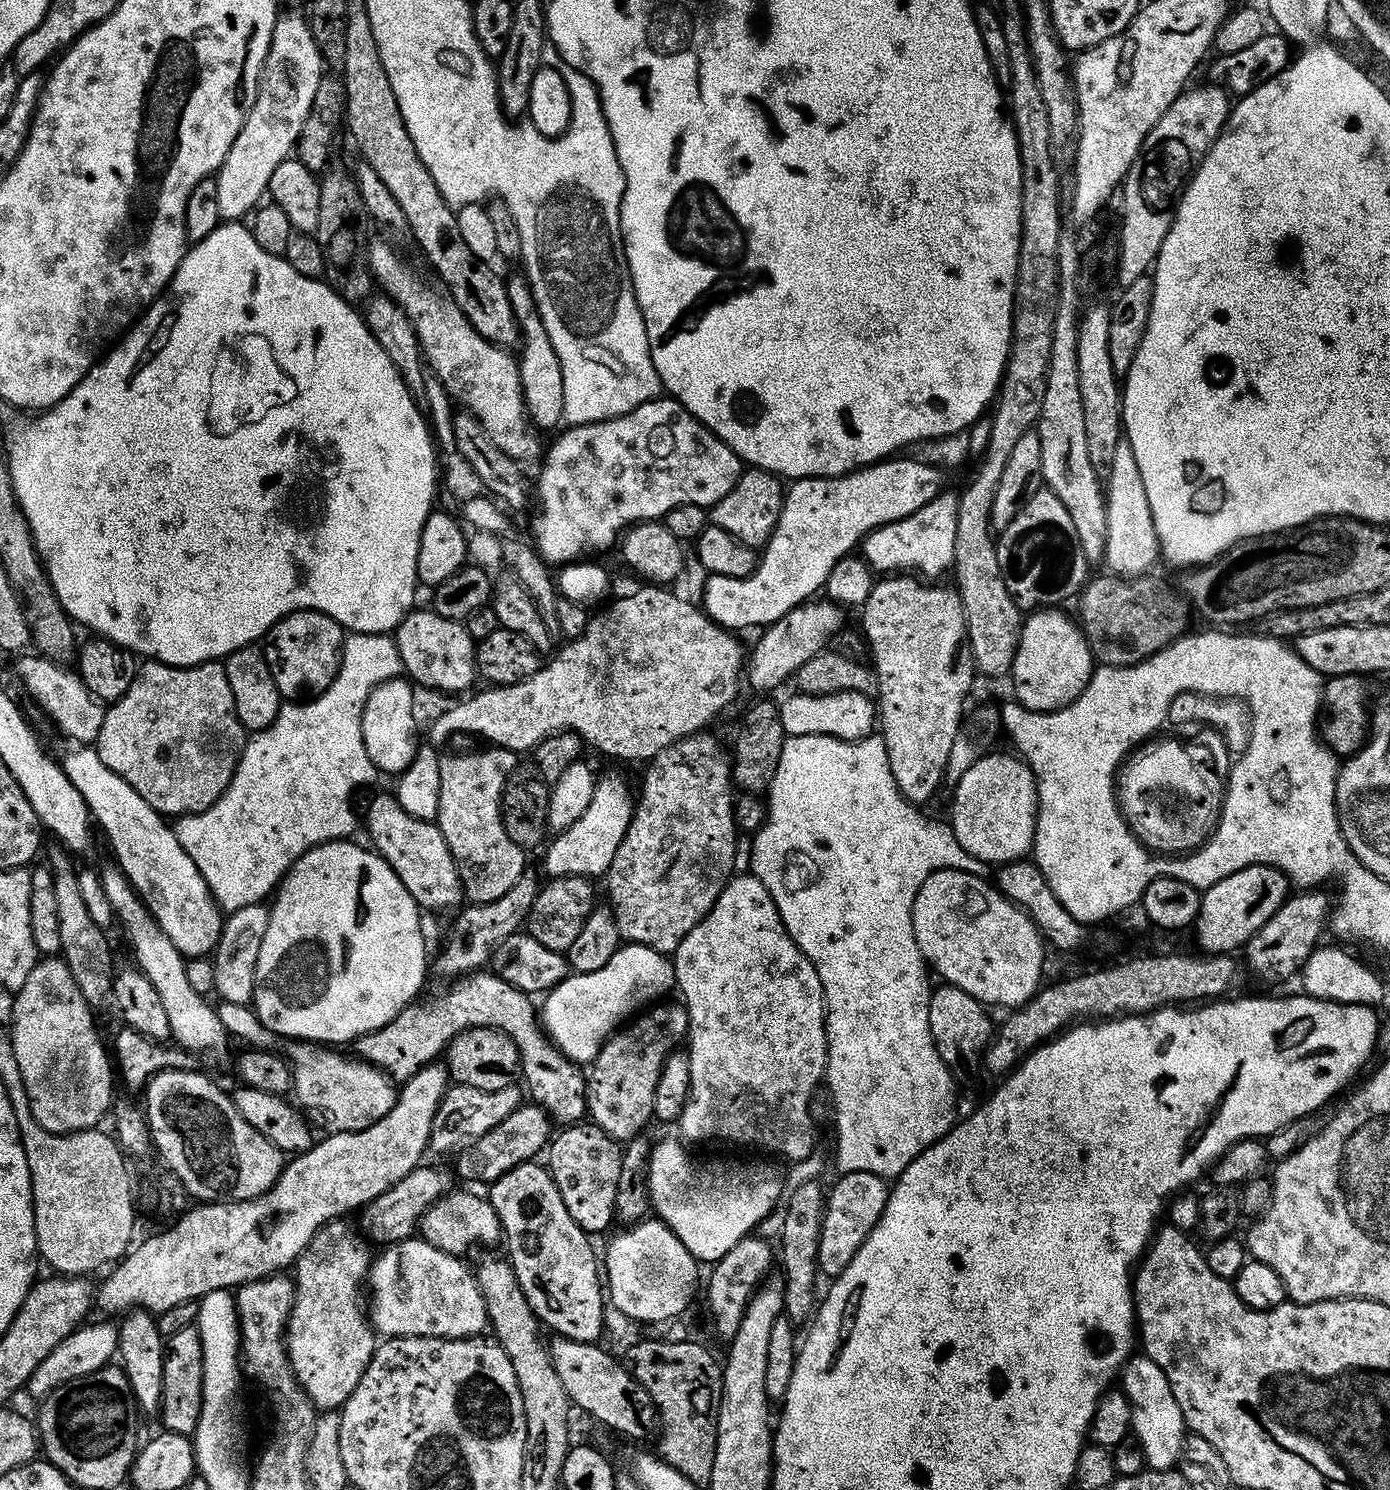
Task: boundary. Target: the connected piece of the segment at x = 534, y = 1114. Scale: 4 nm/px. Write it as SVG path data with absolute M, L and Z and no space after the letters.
M521 1103L514 1114L510 1114L510 1118L502 1118L502 1122L498 1122L498 1126L491 1128L485 1136L459 1149L457 1156L460 1157L456 1160L456 1168L454 1167L455 1175L464 1180L496 1181L511 1168L535 1161L538 1157L536 1155L545 1151L553 1132L553 1121L548 1119L547 1112L539 1104Z

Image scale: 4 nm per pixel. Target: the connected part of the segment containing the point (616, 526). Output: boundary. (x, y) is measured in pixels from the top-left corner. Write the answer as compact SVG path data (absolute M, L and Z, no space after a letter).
M657 398L648 400L642 406L630 410L626 414L616 416L612 420L599 420L593 424L577 424L565 427L565 432L553 442L545 447L542 452L542 459L539 461L540 473L534 476L534 500L537 500L536 513L532 516L532 536L534 547L539 552L545 564L549 566L563 566L583 561L591 552L604 552L607 548L617 547L618 541L633 524L646 524L659 521L674 506L686 506L693 504L699 508L707 509L709 506L717 504L738 482L742 471L742 461L726 442L722 442L710 431L710 429L695 420L692 415L680 405L677 400L671 398Z

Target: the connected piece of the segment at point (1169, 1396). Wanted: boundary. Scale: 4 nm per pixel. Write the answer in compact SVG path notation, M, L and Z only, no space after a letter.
M1146 1355L1129 1356L1118 1373L1118 1384L1132 1407L1132 1430L1140 1449L1144 1452L1145 1465L1153 1472L1167 1472L1180 1463L1180 1451L1186 1435L1182 1406L1174 1399L1174 1390L1166 1382L1166 1374Z

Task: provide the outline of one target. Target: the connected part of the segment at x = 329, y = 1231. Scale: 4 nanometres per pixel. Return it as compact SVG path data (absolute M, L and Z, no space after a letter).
M343 1219L333 1220L332 1223L319 1228L306 1250L302 1250L302 1254L296 1259L296 1297L288 1315L284 1334L284 1347L288 1349L292 1373L304 1393L312 1400L313 1408L317 1410L339 1410L344 1407L346 1398L352 1393L354 1386L358 1386L358 1378L362 1378L378 1343L377 1333L370 1327L365 1309L364 1312L360 1309L359 1300L360 1280L362 1284L370 1267L369 1245L360 1244L359 1238L344 1223Z

